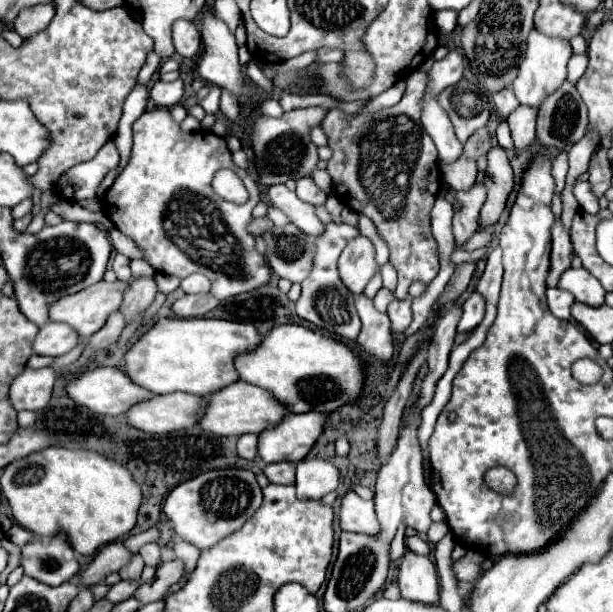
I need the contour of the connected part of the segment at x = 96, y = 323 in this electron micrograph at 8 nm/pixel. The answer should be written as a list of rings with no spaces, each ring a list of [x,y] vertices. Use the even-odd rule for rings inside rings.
[[[97,282],[81,292],[61,296],[49,304],[49,320],[69,324],[81,338],[89,338],[105,324],[109,312],[115,312],[123,300],[127,282]]]

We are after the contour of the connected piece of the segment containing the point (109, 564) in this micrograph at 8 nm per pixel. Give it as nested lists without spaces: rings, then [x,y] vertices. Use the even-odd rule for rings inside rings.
[[[123,542],[105,544],[97,552],[97,556],[93,558],[93,562],[87,566],[87,570],[79,572],[79,584],[83,584],[83,586],[95,586],[95,584],[103,582],[107,574],[119,572],[125,564],[129,564],[131,556],[133,556],[133,552]]]

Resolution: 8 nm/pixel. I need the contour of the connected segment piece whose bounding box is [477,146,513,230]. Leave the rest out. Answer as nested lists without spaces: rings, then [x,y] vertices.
[[[499,146],[489,150],[489,166],[483,184],[487,186],[487,200],[479,212],[479,220],[477,220],[479,230],[497,224],[505,208],[507,196],[513,190],[513,170],[505,150]]]

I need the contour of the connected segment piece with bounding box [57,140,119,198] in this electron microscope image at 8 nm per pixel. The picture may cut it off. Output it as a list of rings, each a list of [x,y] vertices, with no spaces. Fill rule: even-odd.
[[[107,140],[91,162],[69,168],[57,182],[63,198],[95,198],[105,174],[119,164],[119,152],[113,140]]]

